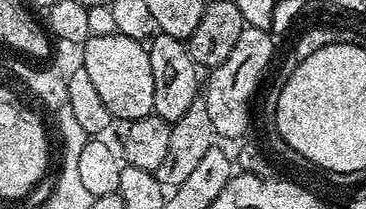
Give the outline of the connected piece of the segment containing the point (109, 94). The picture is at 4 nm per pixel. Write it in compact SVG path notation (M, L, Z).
M120 33L91 35L83 43L82 68L90 76L90 84L102 96L102 104L112 113L113 119L131 120L152 113L154 104L154 72L150 72L150 56L143 41L136 41Z

